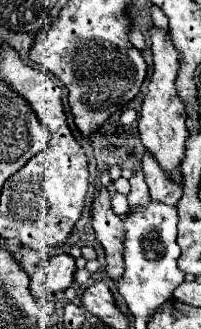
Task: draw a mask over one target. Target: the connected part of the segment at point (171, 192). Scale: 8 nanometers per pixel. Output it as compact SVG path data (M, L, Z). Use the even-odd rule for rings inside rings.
M146 151L142 157L142 173L150 187L152 199L162 201L162 203L172 203L172 205L178 203L182 195L182 187L168 179L168 175L164 173L164 169L158 165L156 157L150 151Z

